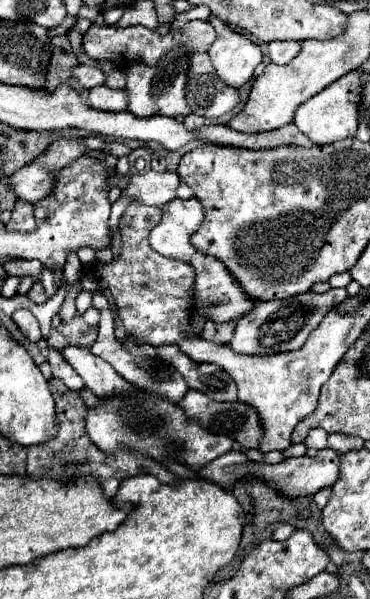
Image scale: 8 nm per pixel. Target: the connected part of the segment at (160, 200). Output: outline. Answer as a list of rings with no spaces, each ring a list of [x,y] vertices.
[[[146,172],[146,174],[134,174],[130,178],[128,188],[122,192],[118,202],[112,204],[110,212],[110,238],[116,232],[116,224],[128,206],[130,200],[140,200],[150,206],[164,206],[172,198],[176,198],[176,188],[180,186],[180,176],[176,172]]]

